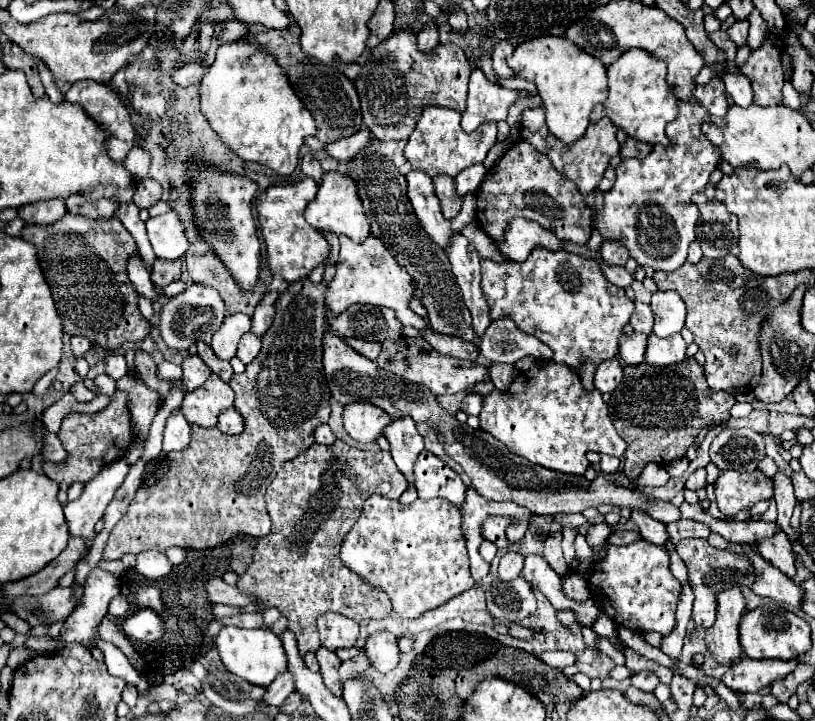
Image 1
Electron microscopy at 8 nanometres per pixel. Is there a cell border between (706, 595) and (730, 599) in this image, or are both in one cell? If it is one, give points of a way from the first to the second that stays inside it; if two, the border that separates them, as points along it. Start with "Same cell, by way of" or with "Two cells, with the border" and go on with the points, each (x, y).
Two cells, with the border (706, 629), (711, 628), (716, 621), (718, 594), (734, 586), (742, 588)

